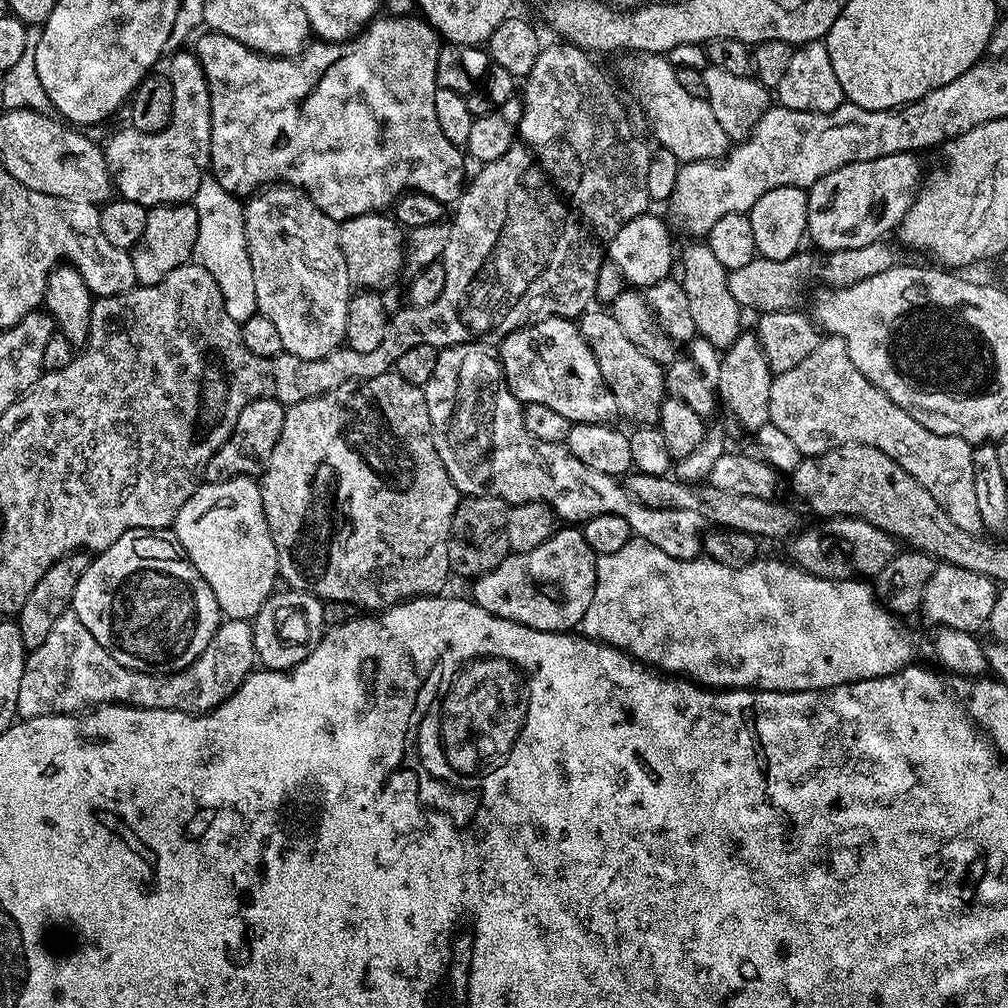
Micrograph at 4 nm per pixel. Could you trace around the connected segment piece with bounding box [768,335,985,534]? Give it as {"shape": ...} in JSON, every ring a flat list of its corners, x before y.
{"shape":[[825,335,818,346,814,346,813,352,802,358,802,362,798,362,798,366,773,375,768,419,774,426,778,426,778,430,793,439,801,457,820,456,831,448,840,448,844,444,869,444,882,450,882,454,894,458,894,462,898,462,898,466,902,466,906,474,922,482,922,486,926,486,926,490,934,494,934,502,938,502,938,506,942,506,942,510,950,514,954,526,977,534,985,531,978,514,978,497,974,490,973,445,961,436,943,436,926,430,922,422,902,410,902,406,898,406,877,384,870,382,862,374,862,370,854,366,846,342,841,337]]}

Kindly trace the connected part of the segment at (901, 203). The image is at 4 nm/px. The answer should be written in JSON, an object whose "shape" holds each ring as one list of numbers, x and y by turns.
{"shape":[[899,152,898,154,886,154,879,156,873,160,863,160,862,162,850,162,846,166,842,166,838,170,834,170,830,174,826,174,822,178,818,178,818,182,814,182,811,188,807,189,808,194,808,228,807,239,813,240,818,247,821,248,821,253,827,254,837,252,838,250,858,250,862,246,870,246,871,244,879,244,885,239,887,232,895,233,900,227,902,218,906,218,906,210,910,210,910,206,916,200,916,193,922,187,922,175,920,176,920,160,919,155,911,152]]}

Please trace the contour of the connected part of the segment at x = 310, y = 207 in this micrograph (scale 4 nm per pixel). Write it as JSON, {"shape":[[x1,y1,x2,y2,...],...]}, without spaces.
{"shape":[[283,182,265,186,247,197,244,204,246,246,250,266,254,266,254,294,258,298,257,313,268,316,278,329,284,351,291,356,317,360,345,343,346,314,354,295,354,285,342,258,340,224,330,218,301,188]]}

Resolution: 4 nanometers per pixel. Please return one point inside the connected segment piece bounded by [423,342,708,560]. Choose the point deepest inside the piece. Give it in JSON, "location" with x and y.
{"location":[551,474]}

